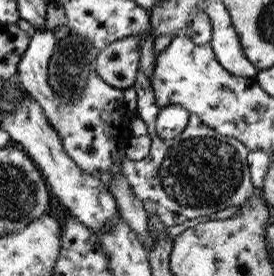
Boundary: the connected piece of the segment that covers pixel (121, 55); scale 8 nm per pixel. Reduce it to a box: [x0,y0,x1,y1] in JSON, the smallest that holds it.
[96,39,141,91]

